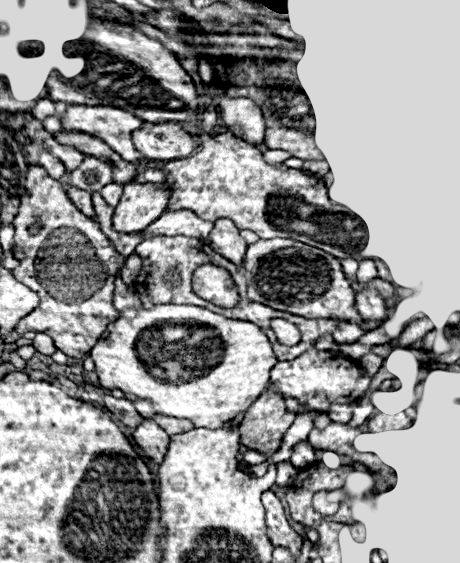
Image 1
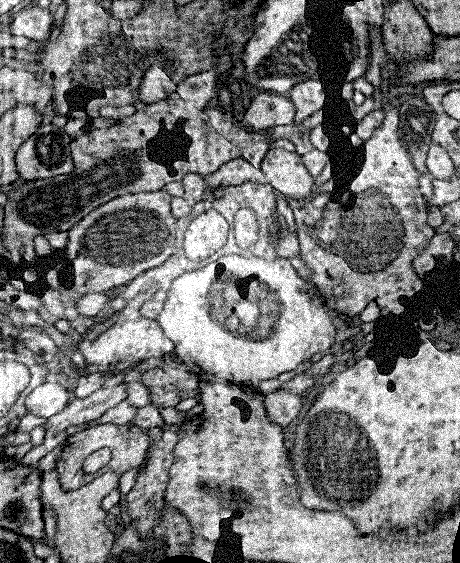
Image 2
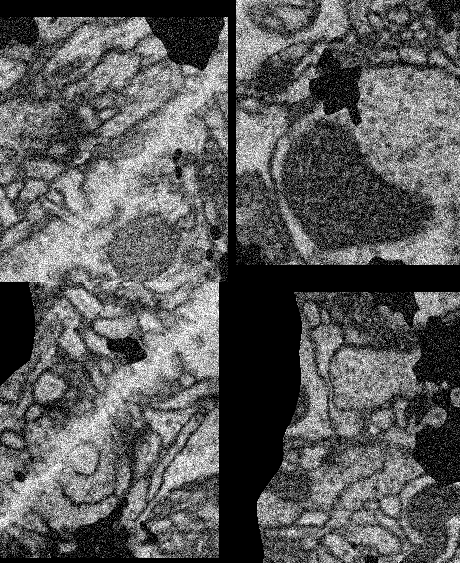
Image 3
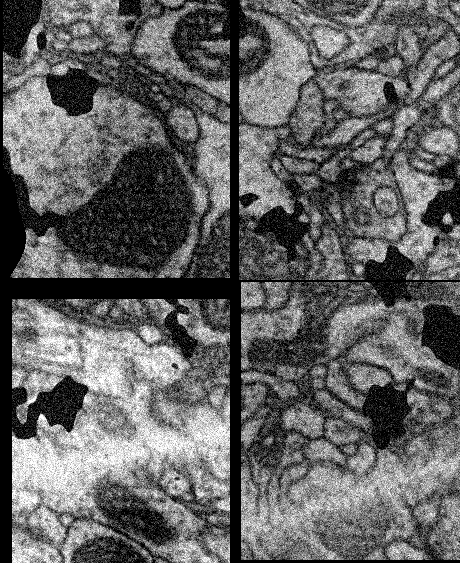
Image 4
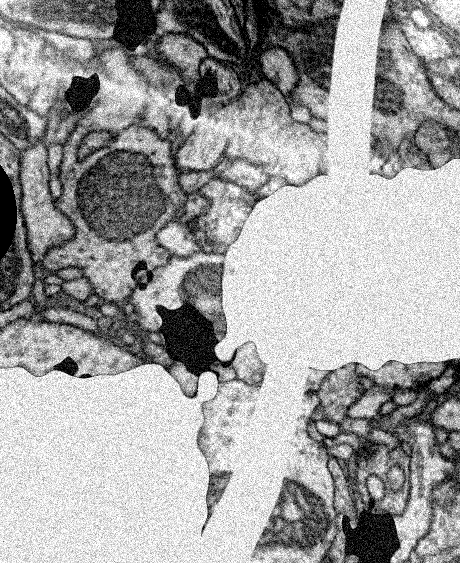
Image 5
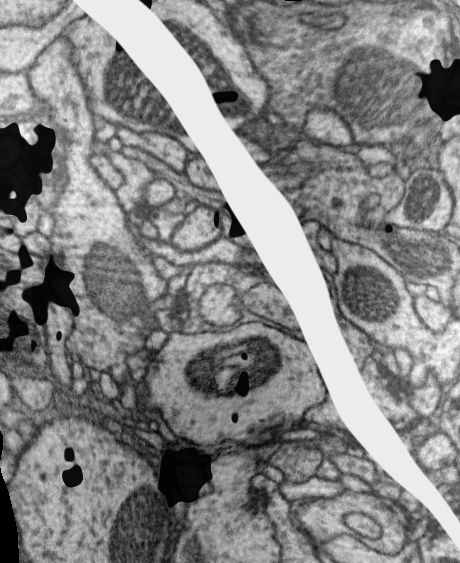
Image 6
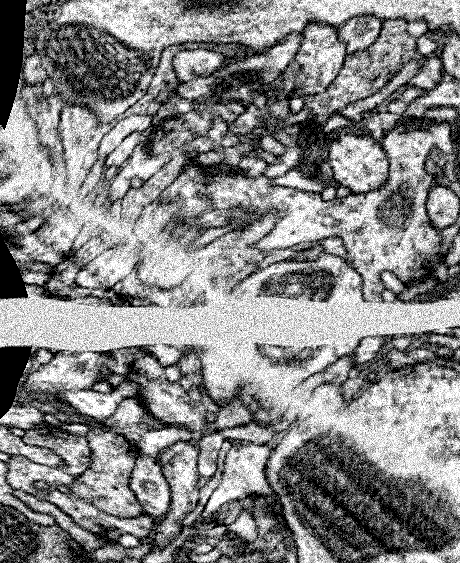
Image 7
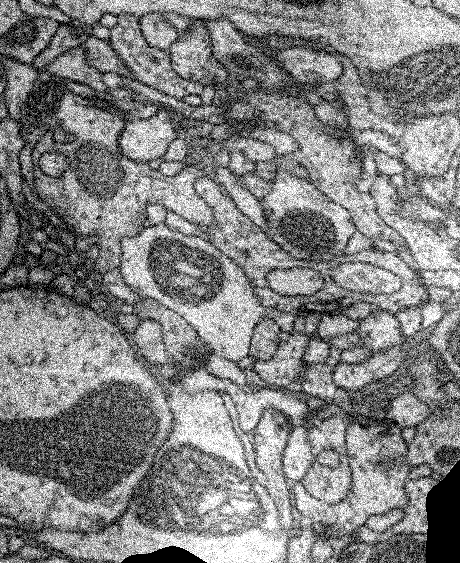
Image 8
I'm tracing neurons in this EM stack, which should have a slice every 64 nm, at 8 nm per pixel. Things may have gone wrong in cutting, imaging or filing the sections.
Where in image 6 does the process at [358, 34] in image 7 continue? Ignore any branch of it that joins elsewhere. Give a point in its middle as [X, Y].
[168, 150]

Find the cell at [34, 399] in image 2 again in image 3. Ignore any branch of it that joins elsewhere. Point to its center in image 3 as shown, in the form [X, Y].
[49, 388]

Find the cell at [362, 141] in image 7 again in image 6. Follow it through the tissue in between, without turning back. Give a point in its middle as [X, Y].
[202, 227]

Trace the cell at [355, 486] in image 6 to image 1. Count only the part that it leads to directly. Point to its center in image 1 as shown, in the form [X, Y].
[304, 455]

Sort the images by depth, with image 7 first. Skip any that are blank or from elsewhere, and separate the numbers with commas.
7, 8, 3, 4, 5, 1, 2, 6

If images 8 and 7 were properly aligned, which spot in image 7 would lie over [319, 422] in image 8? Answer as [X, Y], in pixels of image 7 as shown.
[128, 448]

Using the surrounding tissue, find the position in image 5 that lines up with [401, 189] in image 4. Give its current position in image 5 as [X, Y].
[412, 466]

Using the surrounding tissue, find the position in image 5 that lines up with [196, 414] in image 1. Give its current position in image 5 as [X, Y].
[236, 368]

